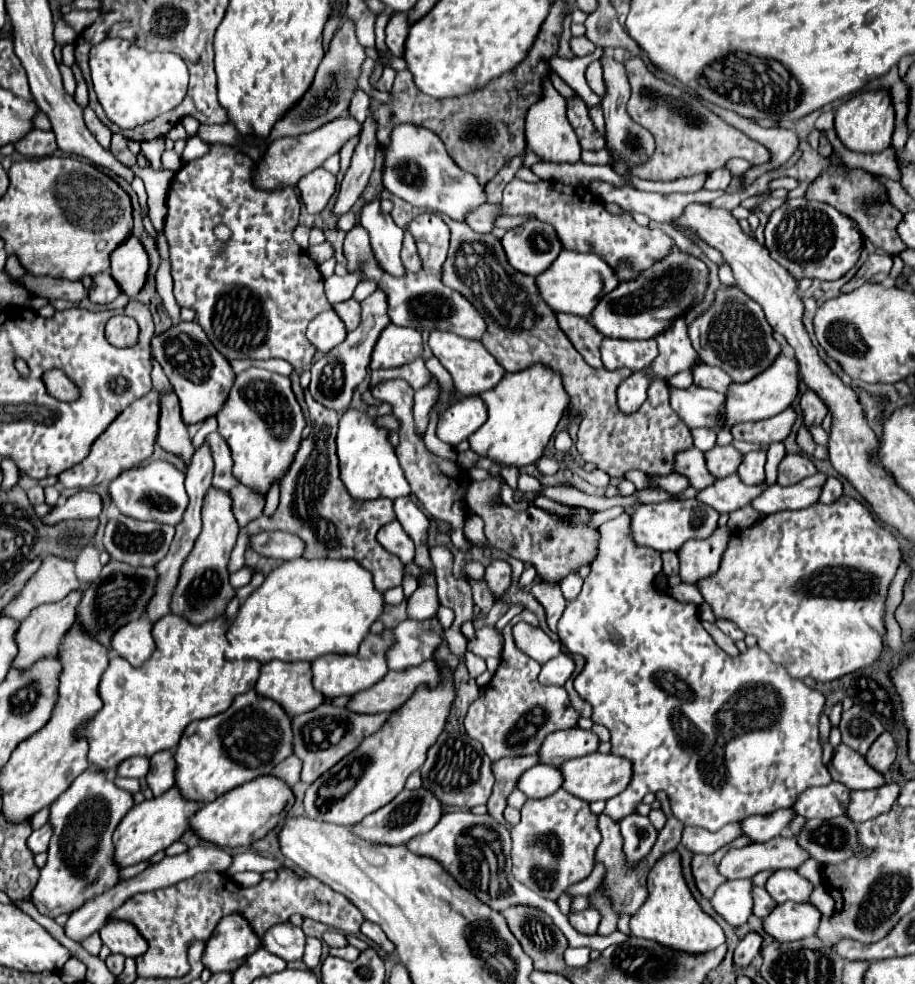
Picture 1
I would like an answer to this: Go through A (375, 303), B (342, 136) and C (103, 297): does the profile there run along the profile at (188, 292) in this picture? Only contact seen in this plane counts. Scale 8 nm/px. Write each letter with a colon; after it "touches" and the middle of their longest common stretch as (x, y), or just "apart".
A: touches (313, 360)
B: touches (265, 188)
C: apart

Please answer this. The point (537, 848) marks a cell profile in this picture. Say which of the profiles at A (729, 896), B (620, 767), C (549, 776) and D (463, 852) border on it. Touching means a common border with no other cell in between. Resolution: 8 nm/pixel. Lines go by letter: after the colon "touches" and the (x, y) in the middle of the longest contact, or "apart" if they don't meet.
A: apart
B: touches (575, 796)
C: touches (545, 796)
D: touches (517, 878)

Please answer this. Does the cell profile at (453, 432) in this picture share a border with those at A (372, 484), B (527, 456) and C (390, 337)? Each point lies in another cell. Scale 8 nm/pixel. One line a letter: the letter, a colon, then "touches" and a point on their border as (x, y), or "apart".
A: apart
B: touches (485, 420)
C: apart

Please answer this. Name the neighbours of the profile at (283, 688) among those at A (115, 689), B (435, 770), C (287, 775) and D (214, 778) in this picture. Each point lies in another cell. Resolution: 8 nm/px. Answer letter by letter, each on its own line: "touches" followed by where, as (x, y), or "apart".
A: touches (258, 676)
B: apart
C: apart
D: touches (272, 701)

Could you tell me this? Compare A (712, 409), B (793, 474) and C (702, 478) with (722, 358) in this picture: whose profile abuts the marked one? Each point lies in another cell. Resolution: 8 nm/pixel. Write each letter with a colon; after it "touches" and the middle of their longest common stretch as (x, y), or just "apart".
A: apart
B: apart
C: apart

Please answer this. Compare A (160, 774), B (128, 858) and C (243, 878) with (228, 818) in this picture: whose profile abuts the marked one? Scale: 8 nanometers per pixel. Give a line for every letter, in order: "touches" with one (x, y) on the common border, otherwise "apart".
A: apart
B: touches (190, 816)
C: apart

